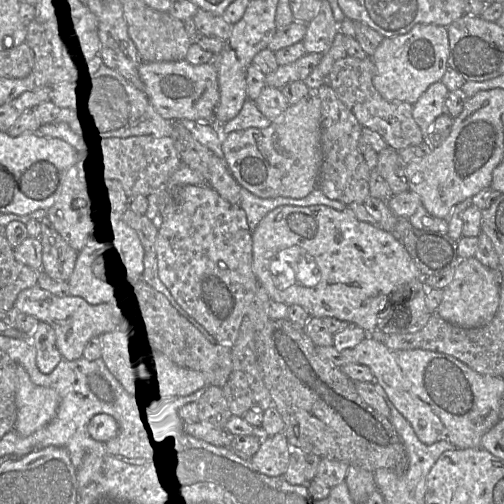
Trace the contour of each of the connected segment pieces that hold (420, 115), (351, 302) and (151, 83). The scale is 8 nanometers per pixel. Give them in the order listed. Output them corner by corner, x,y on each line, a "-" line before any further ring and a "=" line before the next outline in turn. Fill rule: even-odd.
442,82
431,84
413,104
412,116
425,135
435,119
444,113
444,102
449,90
=
324,205
312,206
279,206
270,211
252,231
253,241
253,271
270,299
273,302
283,303
286,305
299,305
303,307
311,317
324,318
331,317
341,321
346,321
356,325
367,333
381,333
381,329
388,327
386,325
386,317
378,318
378,313
383,308
390,310
390,317
395,312
394,307
390,307
392,302
398,301
398,287
404,283
408,283
414,279
422,278
418,267
404,248
404,246
390,233
384,229
372,224
358,220
352,210
346,208
344,211
337,211
334,208
=
185,59
179,61
141,62
139,76
156,112
170,121
176,119
211,122
219,102
217,67
213,63
193,65

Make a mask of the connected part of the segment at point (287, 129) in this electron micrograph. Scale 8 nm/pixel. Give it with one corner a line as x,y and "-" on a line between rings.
310,92
266,128
247,128
223,136
223,159
242,187
260,198
301,199
318,187
322,164
320,145
321,102

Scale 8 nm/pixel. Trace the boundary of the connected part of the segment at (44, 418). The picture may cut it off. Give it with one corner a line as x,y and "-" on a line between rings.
17,364
15,431
20,436
28,437
47,425
55,417
59,403
54,389
35,385
25,368

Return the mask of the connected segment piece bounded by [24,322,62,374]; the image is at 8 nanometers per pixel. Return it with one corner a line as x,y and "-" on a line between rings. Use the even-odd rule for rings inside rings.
39,322
30,335
24,336
26,336
24,339
28,339
36,349
36,364
39,370
44,374
51,373
62,360
62,355
56,346
56,335
53,328
47,323

